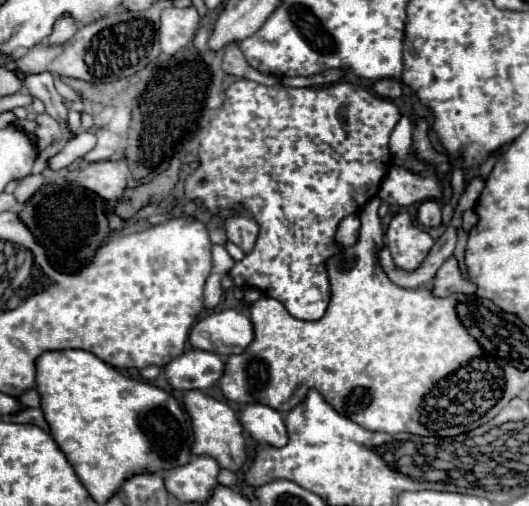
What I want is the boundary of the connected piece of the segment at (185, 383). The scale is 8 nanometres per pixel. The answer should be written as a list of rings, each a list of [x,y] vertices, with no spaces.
[[[190,349],[166,365],[166,381],[180,391],[204,391],[224,375],[224,367],[220,355]]]

